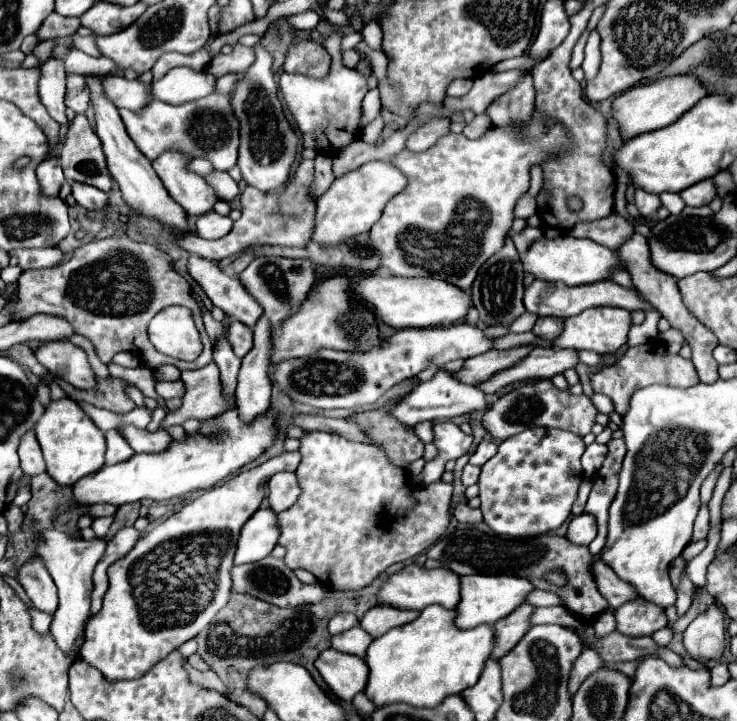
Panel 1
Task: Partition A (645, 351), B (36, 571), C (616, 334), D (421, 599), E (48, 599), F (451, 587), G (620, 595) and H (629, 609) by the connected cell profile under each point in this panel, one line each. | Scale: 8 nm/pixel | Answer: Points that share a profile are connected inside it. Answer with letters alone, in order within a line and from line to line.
A
B E
C
D F
G
H

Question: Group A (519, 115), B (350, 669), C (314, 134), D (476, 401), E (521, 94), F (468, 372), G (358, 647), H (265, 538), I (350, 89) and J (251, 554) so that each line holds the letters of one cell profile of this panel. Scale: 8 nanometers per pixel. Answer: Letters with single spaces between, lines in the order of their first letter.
A E
B
C I
D
F
G
H J

